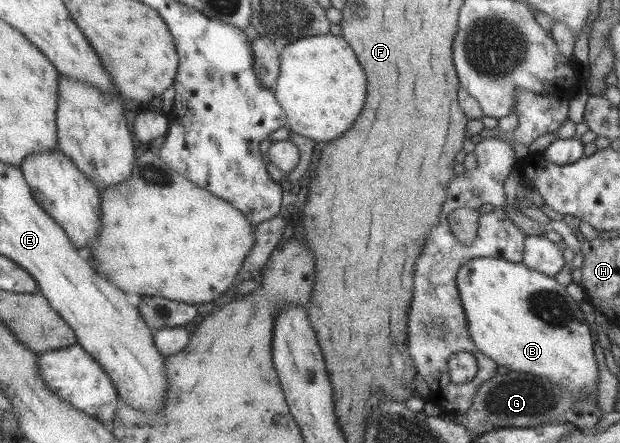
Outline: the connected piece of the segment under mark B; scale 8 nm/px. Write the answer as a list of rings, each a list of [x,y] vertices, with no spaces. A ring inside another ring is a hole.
[[[492,257],[469,259],[460,265],[455,281],[467,331],[477,351],[511,371],[549,378],[569,395],[596,395],[591,329],[563,285],[521,262]]]

